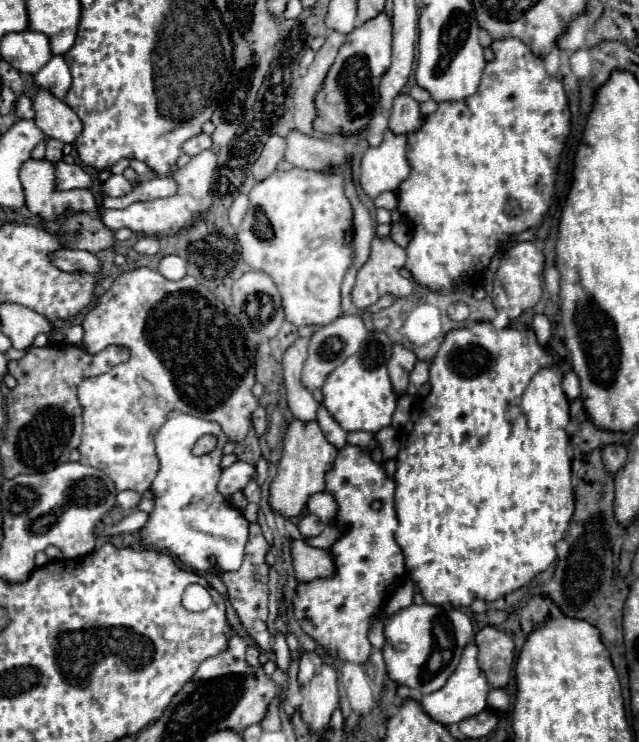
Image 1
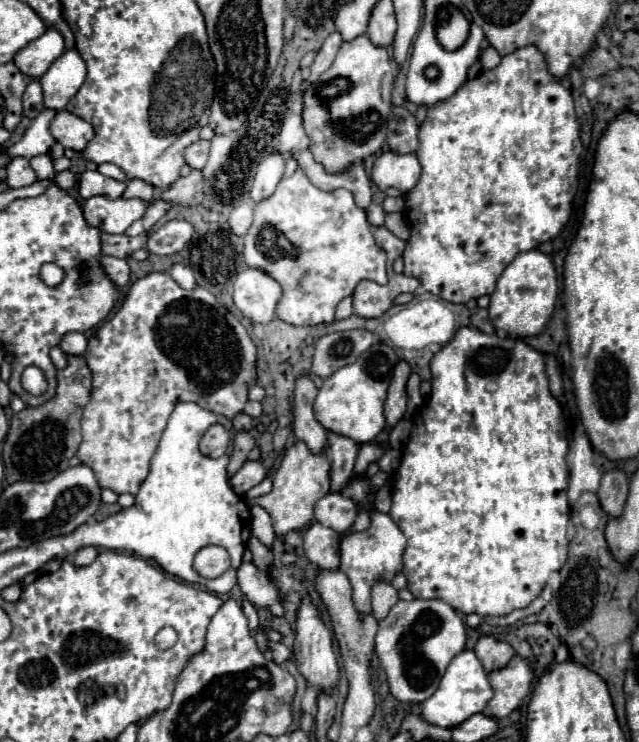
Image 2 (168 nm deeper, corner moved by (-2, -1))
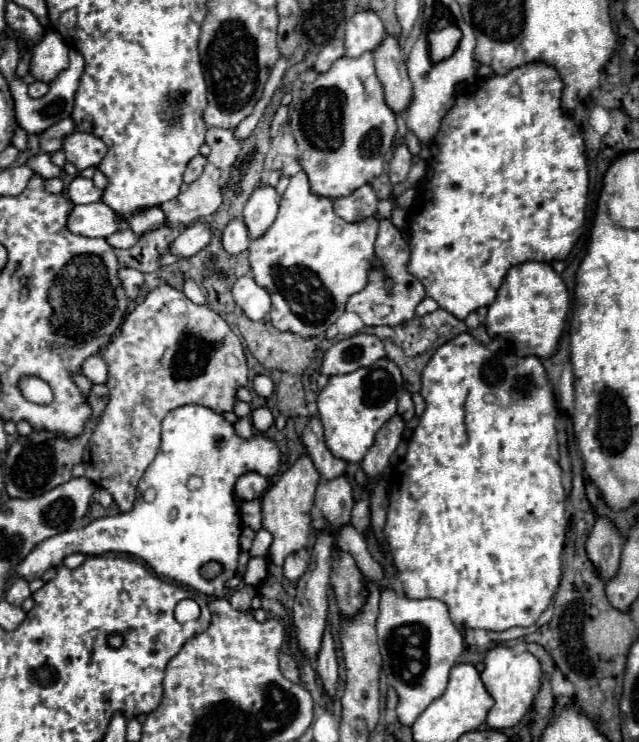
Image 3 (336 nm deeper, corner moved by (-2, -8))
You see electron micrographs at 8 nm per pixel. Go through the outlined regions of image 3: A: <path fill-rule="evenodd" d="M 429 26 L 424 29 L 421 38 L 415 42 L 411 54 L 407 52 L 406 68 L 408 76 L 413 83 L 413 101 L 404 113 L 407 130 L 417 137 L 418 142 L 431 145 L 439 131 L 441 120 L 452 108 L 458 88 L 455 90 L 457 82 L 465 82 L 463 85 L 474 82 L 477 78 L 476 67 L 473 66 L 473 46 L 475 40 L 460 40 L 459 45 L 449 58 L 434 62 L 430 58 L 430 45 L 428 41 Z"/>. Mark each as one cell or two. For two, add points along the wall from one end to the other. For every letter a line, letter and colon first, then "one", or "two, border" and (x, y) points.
A: one

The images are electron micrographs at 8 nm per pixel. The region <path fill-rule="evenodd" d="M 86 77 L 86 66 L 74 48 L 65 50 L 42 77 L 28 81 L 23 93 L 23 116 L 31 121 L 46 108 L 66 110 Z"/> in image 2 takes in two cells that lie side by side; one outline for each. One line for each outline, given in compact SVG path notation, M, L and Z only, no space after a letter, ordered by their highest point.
M74 48L65 50L37 80L43 90L43 106L55 112L66 110L86 77L86 66Z
M37 79L28 81L27 90L23 93L22 105L24 118L29 118L31 121L46 109L43 106L43 90Z

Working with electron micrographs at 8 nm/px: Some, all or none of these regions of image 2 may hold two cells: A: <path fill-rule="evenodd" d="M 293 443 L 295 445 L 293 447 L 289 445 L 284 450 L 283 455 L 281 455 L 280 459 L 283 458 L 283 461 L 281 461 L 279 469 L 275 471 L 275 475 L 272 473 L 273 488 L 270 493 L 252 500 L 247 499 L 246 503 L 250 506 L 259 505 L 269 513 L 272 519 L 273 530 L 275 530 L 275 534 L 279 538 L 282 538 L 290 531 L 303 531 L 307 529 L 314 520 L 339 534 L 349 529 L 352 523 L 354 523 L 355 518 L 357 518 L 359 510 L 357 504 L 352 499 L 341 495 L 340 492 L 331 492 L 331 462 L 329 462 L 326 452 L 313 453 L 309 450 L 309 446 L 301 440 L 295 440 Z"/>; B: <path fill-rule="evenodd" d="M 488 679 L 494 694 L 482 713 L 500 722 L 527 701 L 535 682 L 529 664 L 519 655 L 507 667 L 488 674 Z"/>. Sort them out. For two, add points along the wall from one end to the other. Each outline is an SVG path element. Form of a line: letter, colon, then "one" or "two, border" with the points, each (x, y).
A: two, border (330, 492), (325, 494), (314, 505), (314, 519)
B: one

